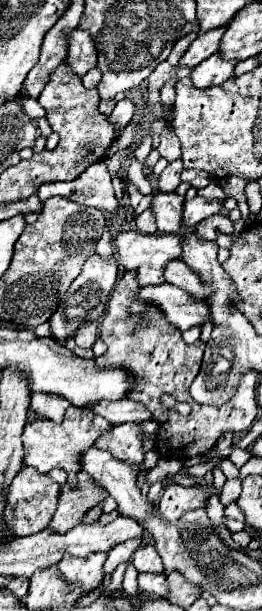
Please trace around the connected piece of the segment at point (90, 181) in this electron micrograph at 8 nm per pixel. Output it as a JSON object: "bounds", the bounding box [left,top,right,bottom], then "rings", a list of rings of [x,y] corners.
{"bounds":[38,160,120,216],"rings":[[[104,160],[88,166],[88,170],[84,170],[84,174],[72,182],[42,184],[38,188],[40,202],[46,202],[50,196],[62,196],[78,204],[88,204],[102,212],[110,212],[112,216],[116,216],[120,210],[112,188],[112,176],[108,174]]]}

